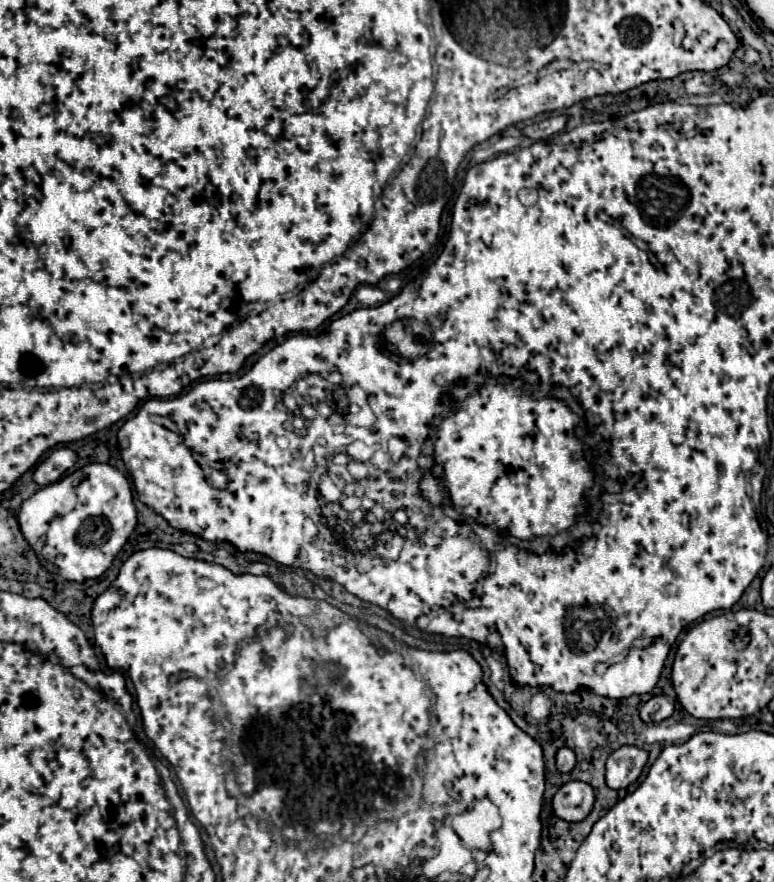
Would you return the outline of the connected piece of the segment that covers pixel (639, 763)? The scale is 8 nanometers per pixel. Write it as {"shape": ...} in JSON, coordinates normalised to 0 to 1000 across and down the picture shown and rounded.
{"shape":[[[804,845],[796,849],[786,863],[783,863],[783,888],[791,895],[809,895],[814,888],[819,888],[832,867],[837,863],[837,851],[819,847],[819,845]]]}

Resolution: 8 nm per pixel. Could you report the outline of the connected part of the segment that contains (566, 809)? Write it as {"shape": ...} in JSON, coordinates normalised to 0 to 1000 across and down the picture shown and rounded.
{"shape":[[[734,885],[721,895],[721,899],[713,906],[716,924],[721,924],[729,931],[752,931],[767,913],[770,897],[765,890],[755,885]]]}

